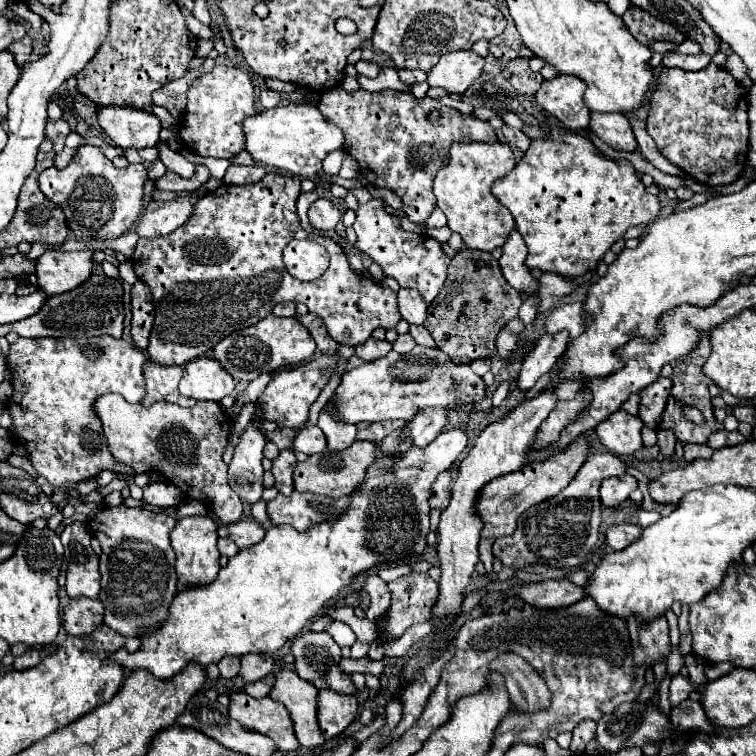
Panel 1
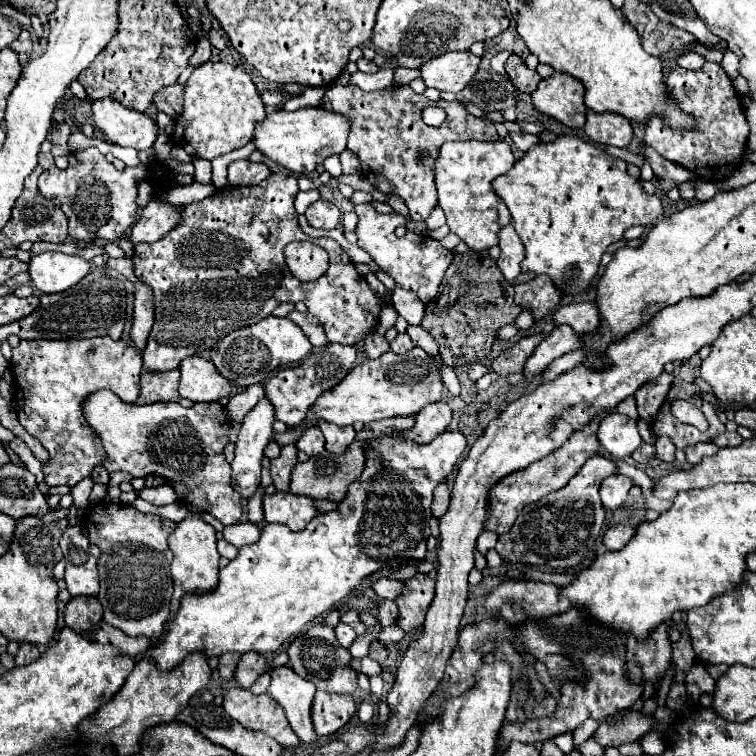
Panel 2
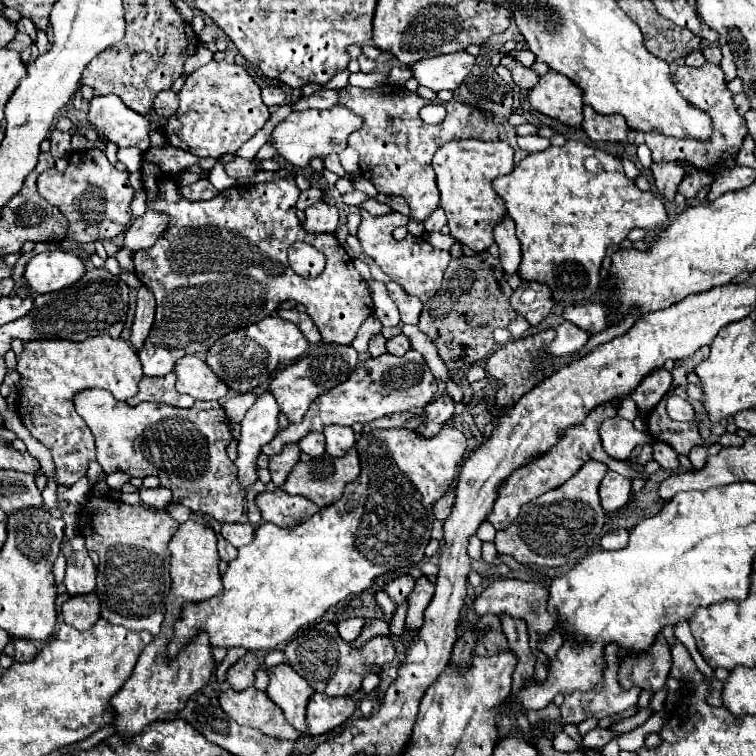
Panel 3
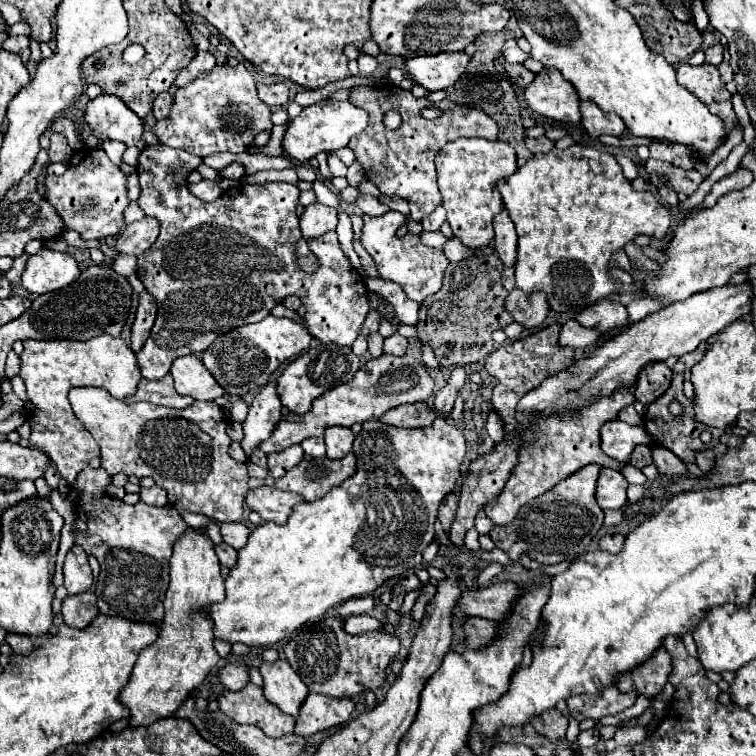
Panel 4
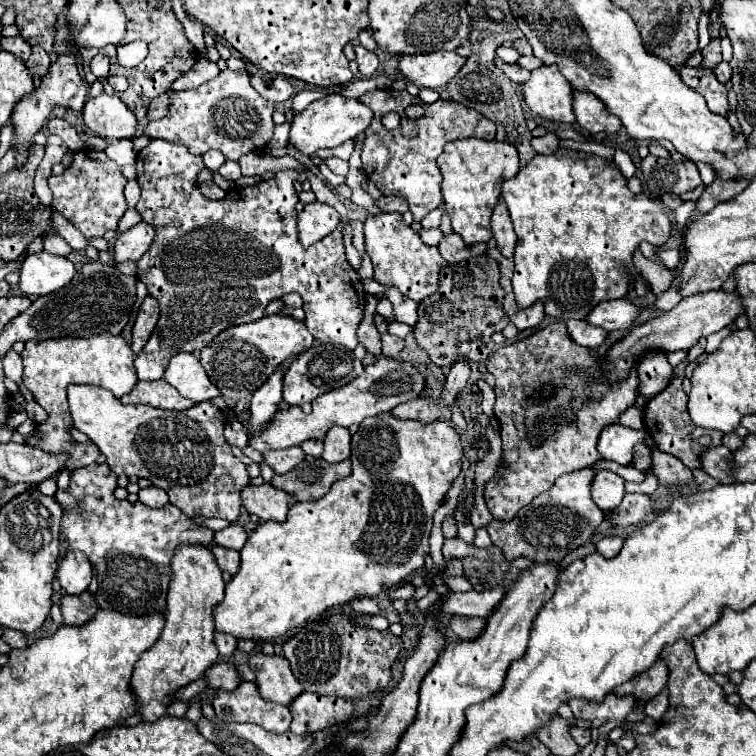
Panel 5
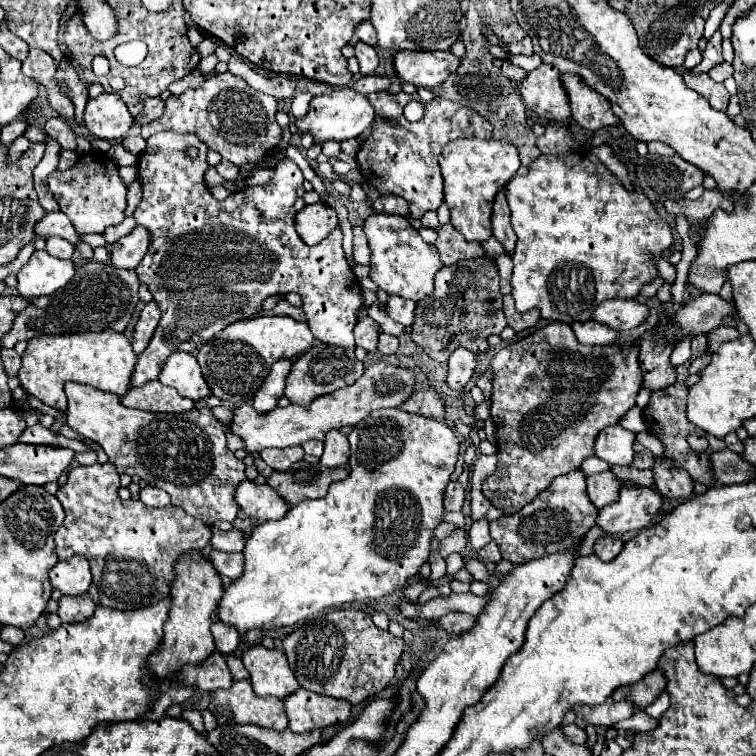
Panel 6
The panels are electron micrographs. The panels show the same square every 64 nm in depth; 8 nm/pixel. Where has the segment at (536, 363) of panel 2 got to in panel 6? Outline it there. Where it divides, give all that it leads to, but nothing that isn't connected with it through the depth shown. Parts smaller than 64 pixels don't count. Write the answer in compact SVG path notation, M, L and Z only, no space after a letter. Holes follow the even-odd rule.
M588 320L588 322L574 322L572 330L578 338L580 344L614 344L618 340L618 332L596 322L596 320Z

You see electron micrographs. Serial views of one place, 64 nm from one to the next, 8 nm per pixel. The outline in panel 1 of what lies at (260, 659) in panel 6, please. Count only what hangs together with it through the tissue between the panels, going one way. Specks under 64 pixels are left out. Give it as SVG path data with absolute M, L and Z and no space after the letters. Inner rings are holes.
M282 668L274 672L274 686L270 690L270 698L282 702L288 708L296 738L306 748L314 748L324 742L316 720L316 696L316 686L302 680L294 670Z

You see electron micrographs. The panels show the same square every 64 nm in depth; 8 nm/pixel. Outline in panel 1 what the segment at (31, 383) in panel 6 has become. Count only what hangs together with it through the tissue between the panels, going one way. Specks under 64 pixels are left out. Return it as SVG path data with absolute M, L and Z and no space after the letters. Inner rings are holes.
M98 336L98 338L18 338L10 346L8 354L8 368L12 374L12 388L14 394L10 398L10 410L14 420L12 438L14 442L22 442L30 452L30 462L40 476L48 480L50 486L60 488L64 484L76 484L88 478L98 476L102 470L134 474L130 466L116 464L106 438L102 434L100 420L92 414L92 404L100 394L118 392L126 398L126 402L140 402L146 394L144 390L144 366L146 356L128 344L126 340L116 340L112 336Z

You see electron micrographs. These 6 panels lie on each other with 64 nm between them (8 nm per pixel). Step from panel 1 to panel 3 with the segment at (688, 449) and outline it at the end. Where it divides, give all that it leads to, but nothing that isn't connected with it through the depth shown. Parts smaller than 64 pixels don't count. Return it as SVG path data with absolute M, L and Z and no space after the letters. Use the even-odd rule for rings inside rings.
M696 446L696 448L692 448L690 450L690 462L694 464L694 468L704 468L704 464L706 464L706 458L712 454L712 452L716 452L718 450L718 446L712 446L712 448L706 448L706 446Z

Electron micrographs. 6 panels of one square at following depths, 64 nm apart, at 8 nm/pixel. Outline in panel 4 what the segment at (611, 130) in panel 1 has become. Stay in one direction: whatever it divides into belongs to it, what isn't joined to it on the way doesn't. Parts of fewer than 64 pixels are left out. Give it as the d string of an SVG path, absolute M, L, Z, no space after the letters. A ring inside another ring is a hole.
M580 100L580 114L582 114L582 126L590 134L590 138L598 138L600 134L612 134L620 136L624 132L624 122L616 114L606 114L596 108L596 104Z

